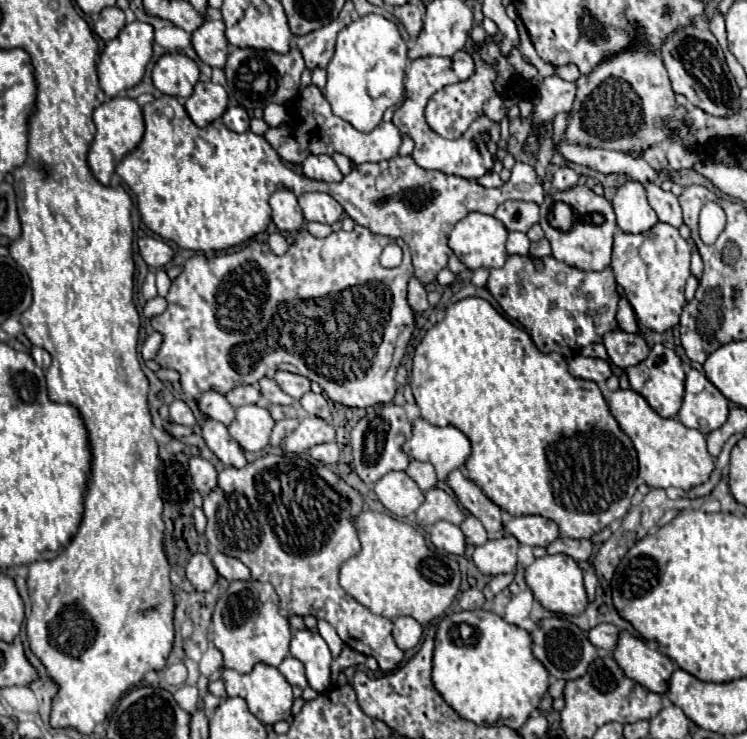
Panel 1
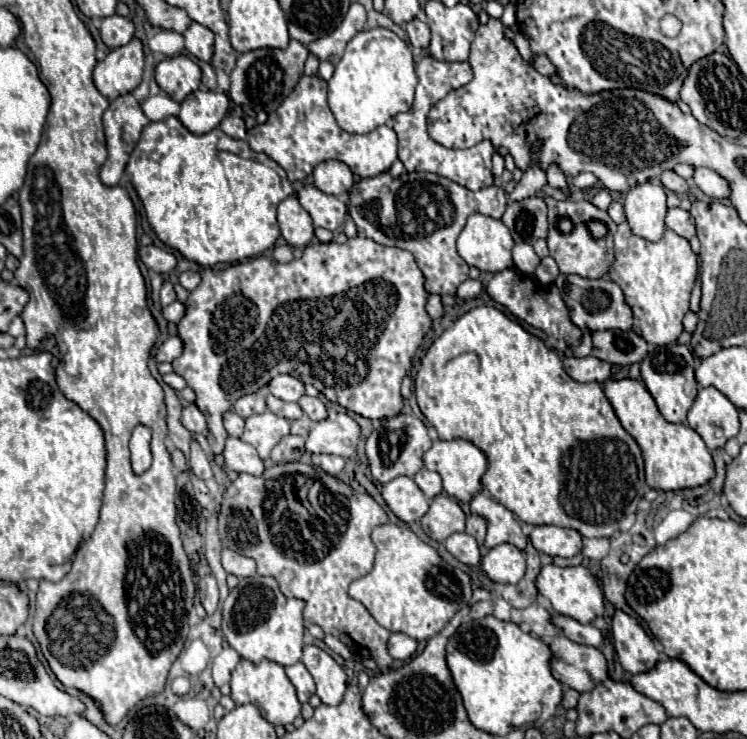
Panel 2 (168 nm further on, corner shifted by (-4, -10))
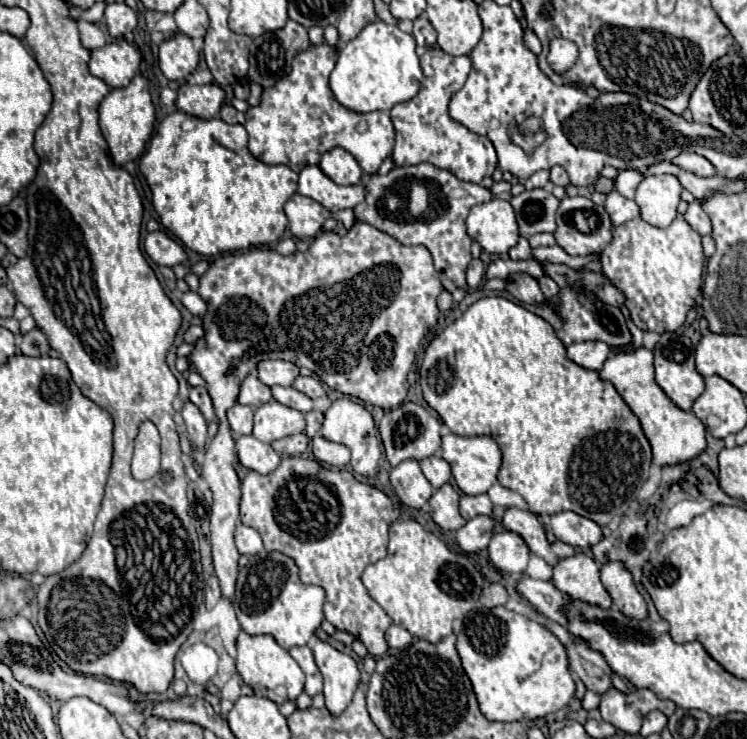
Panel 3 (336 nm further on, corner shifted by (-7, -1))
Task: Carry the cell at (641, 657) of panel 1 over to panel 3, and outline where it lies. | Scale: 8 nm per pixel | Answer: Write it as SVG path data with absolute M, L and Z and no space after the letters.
M605 563L601 567L601 581L613 603L627 619L647 619L647 603L633 585L631 573L619 563Z

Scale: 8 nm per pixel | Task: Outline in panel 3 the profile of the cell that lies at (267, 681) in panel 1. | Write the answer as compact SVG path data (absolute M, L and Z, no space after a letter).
M241 631L237 639L237 659L235 661L237 661L237 673L241 675L245 685L249 685L257 695L275 701L277 705L295 701L303 693L303 685L305 685L303 671L299 669L295 659L289 655L289 651L279 647L271 635L251 637Z

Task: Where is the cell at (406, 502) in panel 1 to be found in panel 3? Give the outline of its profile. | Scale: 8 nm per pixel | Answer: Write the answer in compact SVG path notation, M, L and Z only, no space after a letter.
M403 461L391 469L391 487L405 507L421 509L433 495L431 483L419 469L417 461Z

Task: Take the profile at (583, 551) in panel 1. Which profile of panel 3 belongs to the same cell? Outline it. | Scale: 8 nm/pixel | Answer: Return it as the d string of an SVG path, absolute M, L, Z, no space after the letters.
M509 507L503 513L503 527L507 531L513 531L517 535L523 537L523 541L529 545L531 553L545 559L549 565L555 565L557 561L575 555L575 549L567 543L553 543L549 545L545 539L545 529L539 523L539 519L527 511L527 509L517 509L517 507Z

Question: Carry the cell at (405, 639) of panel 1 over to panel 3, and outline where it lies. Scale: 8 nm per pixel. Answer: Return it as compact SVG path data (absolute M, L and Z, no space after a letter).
M391 625L391 627L387 629L387 635L385 635L385 639L387 639L389 647L395 647L395 649L403 649L403 647L407 647L407 645L411 643L413 635L411 635L407 629L399 627L399 625Z

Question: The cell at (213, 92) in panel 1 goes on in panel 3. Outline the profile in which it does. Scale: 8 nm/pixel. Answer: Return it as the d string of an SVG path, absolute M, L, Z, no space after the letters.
M183 83L177 91L177 109L199 117L199 119L213 119L219 115L219 109L225 101L225 91L217 83L209 85L189 85Z

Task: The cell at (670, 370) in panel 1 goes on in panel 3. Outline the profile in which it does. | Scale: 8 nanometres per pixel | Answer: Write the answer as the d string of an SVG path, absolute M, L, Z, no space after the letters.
M663 333L653 349L655 355L655 381L665 391L665 395L683 411L691 411L695 399L703 393L703 377L695 371L695 347L687 335Z

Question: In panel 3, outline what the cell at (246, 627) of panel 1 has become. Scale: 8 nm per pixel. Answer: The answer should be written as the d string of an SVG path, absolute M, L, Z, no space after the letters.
M259 553L249 557L247 565L239 569L237 591L233 607L241 629L249 635L271 635L283 649L307 645L323 621L323 589L317 585L303 585L299 581L295 563L281 553Z

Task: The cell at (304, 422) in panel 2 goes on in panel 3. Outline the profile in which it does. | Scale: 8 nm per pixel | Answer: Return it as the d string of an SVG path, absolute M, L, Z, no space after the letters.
M309 411L309 413L305 415L305 423L307 423L305 433L307 433L311 439L313 439L313 437L319 433L321 421L323 421L323 415L321 415L321 413L317 413L317 411Z

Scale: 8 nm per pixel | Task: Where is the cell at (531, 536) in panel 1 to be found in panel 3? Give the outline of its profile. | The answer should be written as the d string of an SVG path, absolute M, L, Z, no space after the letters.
M561 511L557 515L551 515L549 529L559 541L573 545L573 547L581 547L581 549L593 547L603 537L599 525L571 511Z

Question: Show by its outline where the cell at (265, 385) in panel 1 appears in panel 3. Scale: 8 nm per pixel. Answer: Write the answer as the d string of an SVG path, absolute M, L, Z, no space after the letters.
M273 385L271 391L273 391L273 399L279 401L281 405L285 405L285 407L297 409L297 411L301 411L301 413L307 413L307 411L313 409L313 401L311 401L307 395L303 395L301 391L297 391L295 387Z

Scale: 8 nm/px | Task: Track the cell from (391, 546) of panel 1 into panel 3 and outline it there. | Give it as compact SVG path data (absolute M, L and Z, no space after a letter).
M399 519L389 527L389 547L387 557L369 565L363 571L361 577L363 585L367 587L369 595L383 607L383 611L393 619L395 625L405 627L411 635L425 639L425 641L441 641L453 631L453 621L459 617L465 617L473 605L479 601L483 577L475 569L473 561L467 555L459 555L447 549L447 545L435 537L433 533L425 531L417 521L413 519Z

